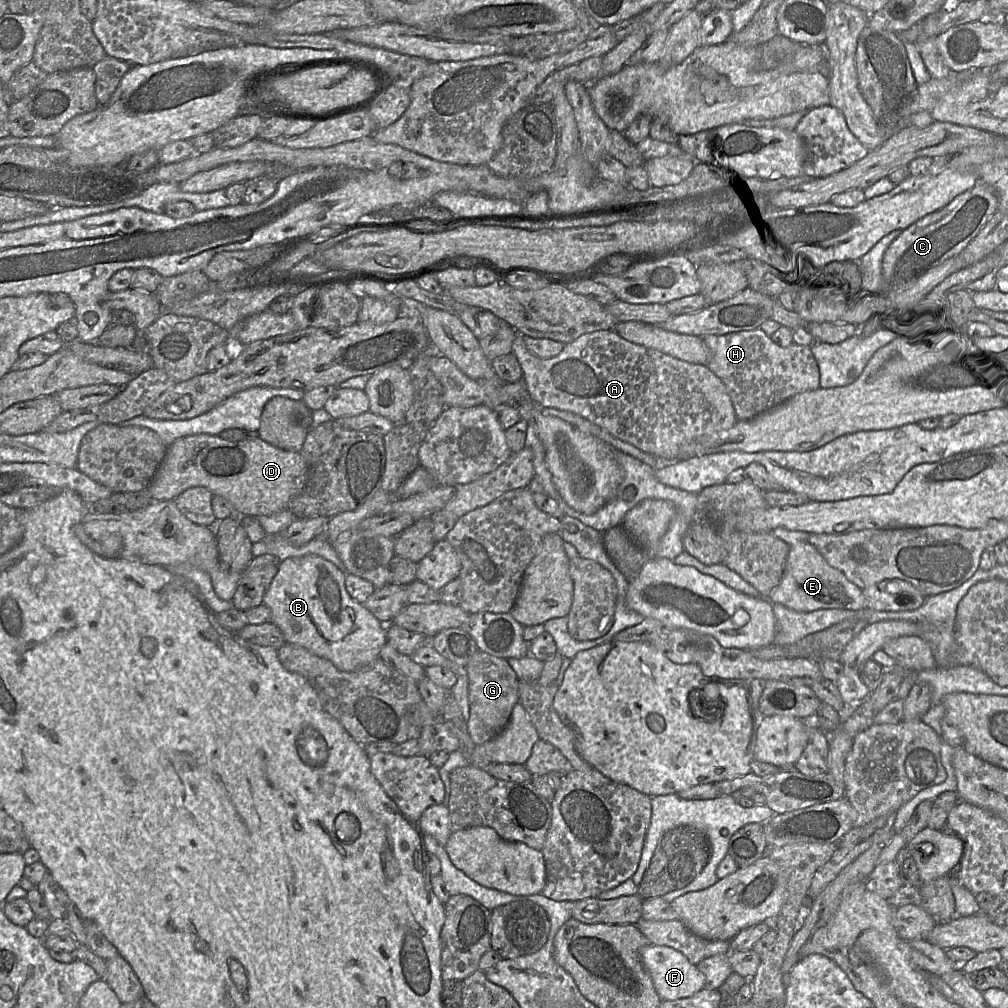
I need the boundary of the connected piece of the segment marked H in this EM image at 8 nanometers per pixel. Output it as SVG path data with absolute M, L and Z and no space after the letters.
M760 328L725 335L699 337L703 338L711 351L711 359L707 368L719 377L726 386L738 420L752 419L785 402L796 394L816 390L820 387L819 368L810 346L802 346L793 342L787 347L780 347Z

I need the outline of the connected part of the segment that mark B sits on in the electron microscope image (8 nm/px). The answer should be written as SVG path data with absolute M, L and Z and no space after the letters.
M317 555L292 557L280 562L278 571L263 596L263 605L271 611L271 623L283 634L285 643L307 649L329 660L341 671L354 671L377 658L387 643L386 625L377 620L363 604L352 599L345 588L346 573Z

